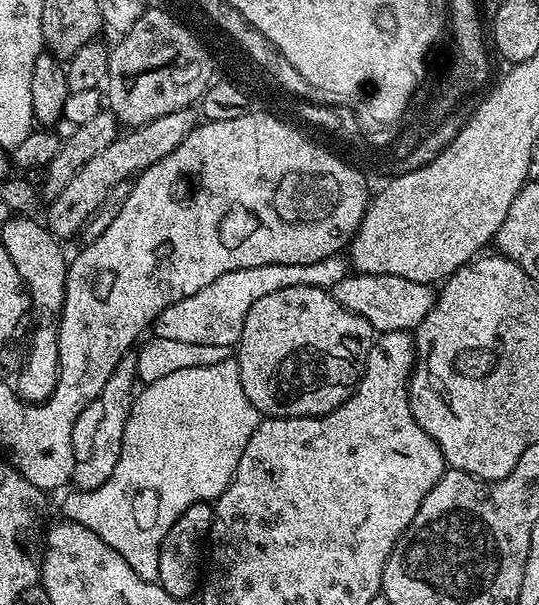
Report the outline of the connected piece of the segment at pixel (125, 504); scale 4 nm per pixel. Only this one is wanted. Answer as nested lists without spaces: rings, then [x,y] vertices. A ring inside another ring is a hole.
[[[233,358],[228,361],[215,363],[214,366],[195,366],[189,369],[177,370],[174,372],[174,374],[169,374],[167,376],[164,376],[161,380],[156,380],[156,382],[154,383],[145,385],[135,395],[135,398],[133,399],[133,403],[132,403],[131,412],[127,416],[126,430],[123,431],[122,453],[119,454],[118,464],[114,466],[114,472],[113,474],[110,474],[110,478],[108,478],[106,482],[102,484],[102,486],[98,487],[97,490],[86,491],[86,492],[81,492],[79,490],[72,491],[73,493],[65,498],[64,504],[62,506],[63,512],[61,513],[63,514],[63,517],[65,519],[72,520],[76,524],[80,524],[85,528],[90,529],[92,533],[98,534],[98,536],[102,538],[102,540],[106,542],[107,545],[109,545],[112,549],[116,550],[118,554],[121,554],[122,558],[126,559],[126,562],[130,564],[130,568],[134,570],[134,572],[138,574],[140,578],[142,578],[144,581],[150,581],[152,583],[155,583],[159,579],[158,558],[160,557],[161,544],[166,538],[166,534],[170,530],[170,526],[174,526],[174,522],[182,514],[182,510],[186,510],[191,506],[191,504],[203,504],[205,502],[215,502],[220,499],[220,496],[223,494],[223,492],[226,489],[228,489],[228,487],[230,486],[230,482],[232,481],[232,476],[238,470],[238,462],[242,458],[242,450],[246,450],[246,442],[250,442],[250,434],[254,434],[254,430],[259,426],[261,419],[262,419],[262,414],[260,413],[260,411],[257,410],[257,408],[254,405],[252,405],[252,403],[250,402],[250,398],[246,398],[246,390],[242,390],[242,374],[240,373],[239,359]]]

